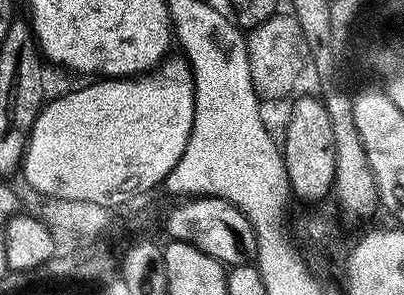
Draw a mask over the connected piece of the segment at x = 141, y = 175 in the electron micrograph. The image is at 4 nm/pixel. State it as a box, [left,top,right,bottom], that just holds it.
[19,58,195,203]

